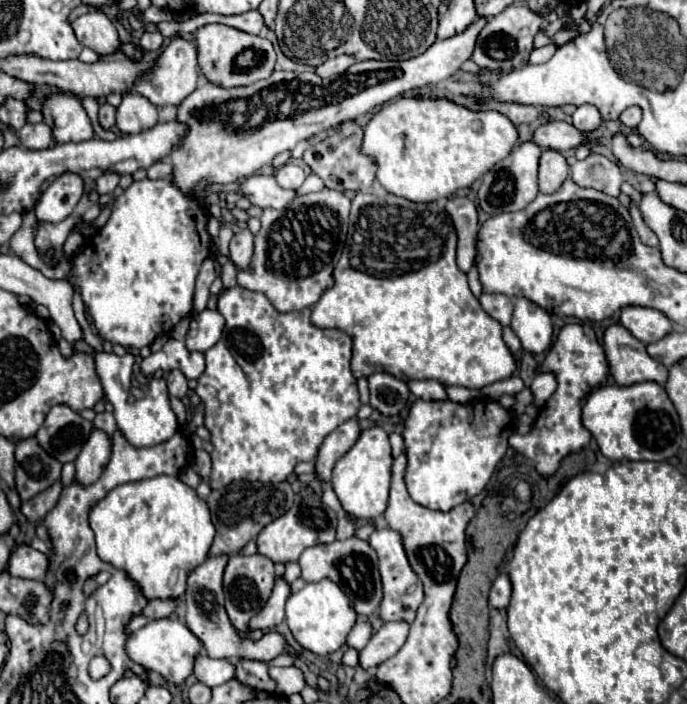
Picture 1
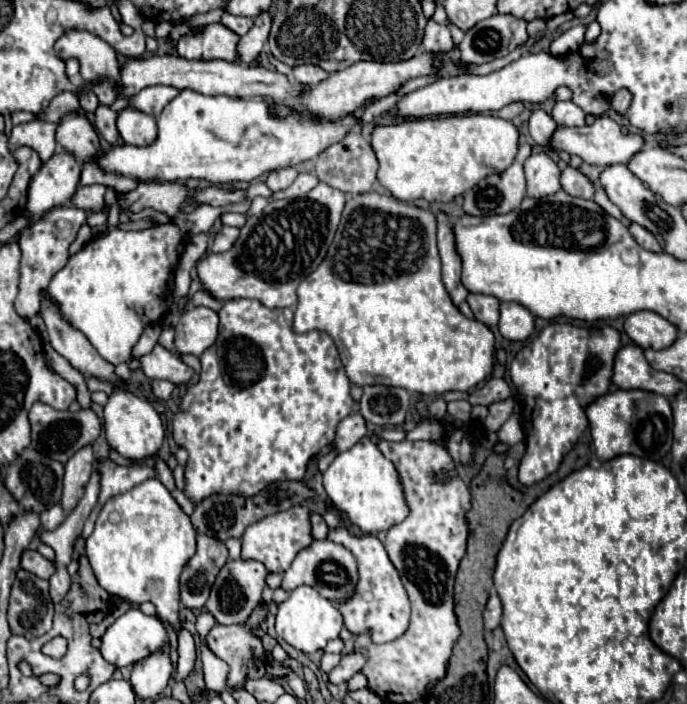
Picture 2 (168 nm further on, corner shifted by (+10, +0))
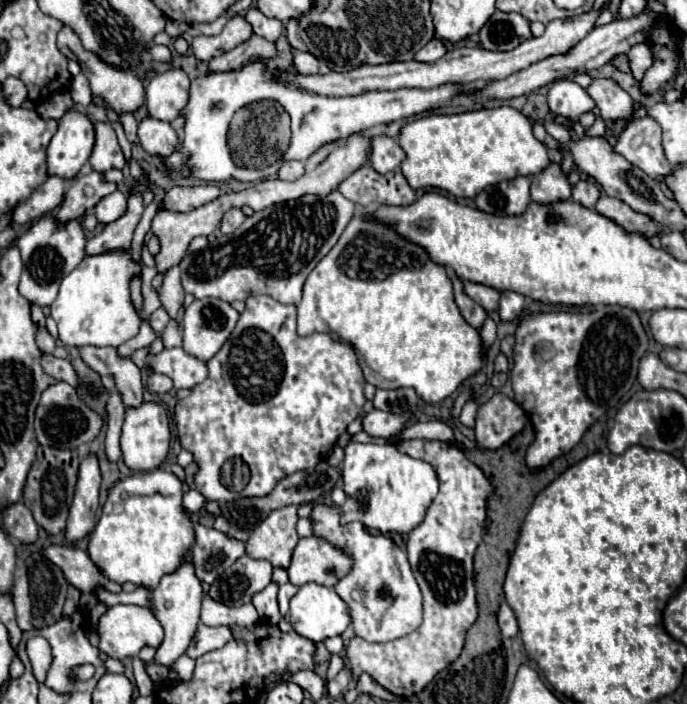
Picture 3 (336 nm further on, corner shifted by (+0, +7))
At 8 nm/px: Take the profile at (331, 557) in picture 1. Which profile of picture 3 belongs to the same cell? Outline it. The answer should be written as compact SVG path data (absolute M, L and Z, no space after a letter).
M315 536L299 540L291 558L291 566L287 568L291 584L303 586L307 582L315 582L327 588L333 588L335 582L349 570L351 558Z

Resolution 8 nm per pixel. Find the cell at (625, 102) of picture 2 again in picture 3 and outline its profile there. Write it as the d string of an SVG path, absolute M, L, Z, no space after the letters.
M641 42L629 50L629 64L633 70L633 78L641 80L643 74L653 66L653 52L647 42Z

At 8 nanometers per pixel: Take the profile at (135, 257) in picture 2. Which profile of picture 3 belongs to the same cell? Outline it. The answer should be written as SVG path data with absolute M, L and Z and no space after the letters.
M107 252L103 256L87 256L71 274L67 274L61 282L61 288L59 288L59 294L57 294L57 300L51 304L51 316L53 320L57 322L57 328L59 328L59 340L63 346L119 346L123 344L125 340L133 338L137 332L139 332L139 314L135 312L133 308L133 302L131 302L131 294L129 294L129 280L133 274L139 274L141 272L141 266L137 266L133 260L131 260L131 254L129 252Z

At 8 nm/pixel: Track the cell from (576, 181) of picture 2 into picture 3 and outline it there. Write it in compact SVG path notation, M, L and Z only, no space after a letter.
M579 180L577 186L573 188L573 200L579 202L585 208L593 208L595 202L599 200L599 186L589 180Z

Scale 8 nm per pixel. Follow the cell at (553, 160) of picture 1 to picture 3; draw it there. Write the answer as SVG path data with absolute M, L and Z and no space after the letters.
M549 164L541 174L531 178L531 200L537 204L553 204L571 198L571 186L557 164Z

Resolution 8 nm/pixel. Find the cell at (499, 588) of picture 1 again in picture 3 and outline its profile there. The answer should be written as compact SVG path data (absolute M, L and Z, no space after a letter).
M501 604L501 610L499 610L499 628L501 628L501 634L505 638L513 638L513 636L519 634L517 620L515 620L515 614L509 608L509 604Z

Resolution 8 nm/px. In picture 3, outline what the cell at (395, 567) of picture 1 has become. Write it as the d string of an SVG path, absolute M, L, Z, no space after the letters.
M315 504L309 518L313 536L327 540L333 548L343 550L353 560L349 574L335 584L335 592L349 604L355 634L367 642L389 642L411 634L421 624L423 604L407 554L389 536L369 532L361 522L349 522L343 526L335 506Z

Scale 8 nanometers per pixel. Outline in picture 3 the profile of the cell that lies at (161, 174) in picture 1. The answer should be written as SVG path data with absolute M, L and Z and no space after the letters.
M105 122L95 124L95 148L89 162L95 172L107 172L111 168L123 170L125 156L111 124Z

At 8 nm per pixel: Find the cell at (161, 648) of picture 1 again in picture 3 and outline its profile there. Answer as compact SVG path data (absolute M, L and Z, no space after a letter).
M131 604L109 606L107 612L99 618L97 632L99 632L99 650L117 660L137 656L143 646L159 646L163 640L163 626L159 624L159 620L155 620L153 612L149 608Z

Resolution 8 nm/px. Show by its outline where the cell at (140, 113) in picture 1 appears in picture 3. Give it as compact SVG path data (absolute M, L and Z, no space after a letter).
M145 118L139 124L139 142L147 154L167 158L177 150L179 136L169 122Z

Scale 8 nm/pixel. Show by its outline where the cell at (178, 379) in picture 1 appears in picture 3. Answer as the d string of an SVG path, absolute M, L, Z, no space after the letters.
M151 374L151 376L147 378L147 388L149 388L151 392L163 394L163 392L169 392L169 390L173 388L173 382L171 382L171 378L165 376L165 374Z

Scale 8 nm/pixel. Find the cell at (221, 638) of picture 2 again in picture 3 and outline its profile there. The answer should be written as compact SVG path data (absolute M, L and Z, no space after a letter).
M199 624L199 628L197 628L197 632L195 632L195 636L193 636L185 654L189 658L199 658L205 652L223 648L223 644L227 644L227 640L231 640L231 630L227 626L211 628L211 626Z

